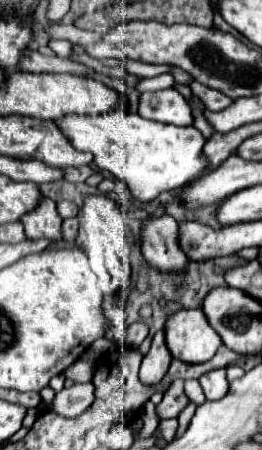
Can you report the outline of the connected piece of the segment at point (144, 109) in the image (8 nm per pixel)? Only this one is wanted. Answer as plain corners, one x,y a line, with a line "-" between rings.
176,89
142,93
138,113
144,119
170,123
178,127
188,127
194,123
190,105
186,105
186,99

